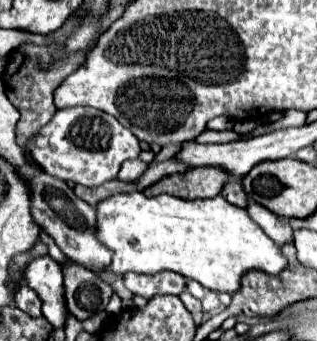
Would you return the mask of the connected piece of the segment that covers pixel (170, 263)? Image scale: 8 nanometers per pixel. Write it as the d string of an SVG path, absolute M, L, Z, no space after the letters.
M128 193L128 195L114 195L106 201L96 205L98 211L98 229L96 237L114 251L112 265L108 271L112 273L158 273L158 271L176 271L186 279L194 279L210 291L216 293L236 293L240 289L242 275L248 271L264 271L268 275L278 275L286 269L288 261L276 245L246 213L246 209L236 207L216 195L212 199L194 199L184 201L172 195L158 195L158 197L144 197L144 193Z

